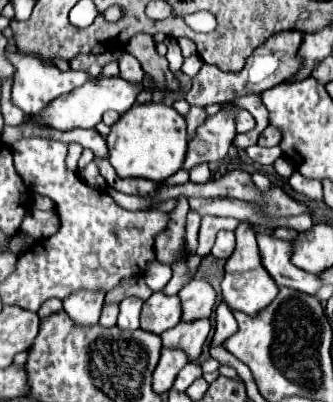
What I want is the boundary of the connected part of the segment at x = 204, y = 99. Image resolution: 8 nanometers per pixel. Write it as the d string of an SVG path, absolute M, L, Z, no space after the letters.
M204 64L200 72L192 78L192 88L184 99L192 106L208 106L216 104L216 66Z

